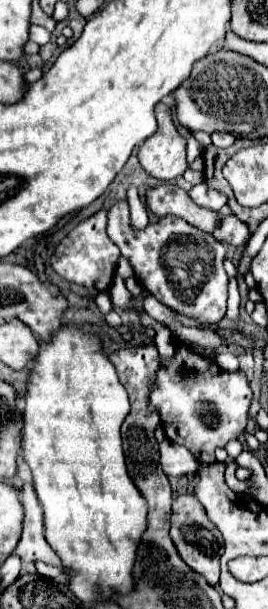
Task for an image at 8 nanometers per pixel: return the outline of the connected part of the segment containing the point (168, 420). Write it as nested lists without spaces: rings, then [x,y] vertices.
[[[176,344],[174,356],[160,360],[162,366],[150,402],[160,410],[162,428],[168,440],[186,446],[198,462],[214,462],[214,450],[238,438],[246,428],[252,402],[250,384],[244,372],[224,372],[218,364],[190,352],[190,348],[182,344]]]

